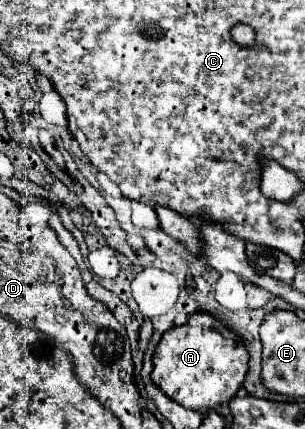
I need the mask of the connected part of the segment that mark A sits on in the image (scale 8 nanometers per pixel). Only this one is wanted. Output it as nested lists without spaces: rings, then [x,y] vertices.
[[[197,312],[191,314],[183,326],[173,326],[171,330],[167,330],[167,334],[163,334],[153,354],[155,368],[151,372],[151,380],[155,382],[155,386],[159,386],[169,398],[179,402],[181,406],[189,410],[207,412],[217,408],[219,404],[227,404],[237,394],[247,374],[247,364],[249,364],[249,350],[243,346],[243,342],[229,328],[225,328],[215,316],[207,312]]]

